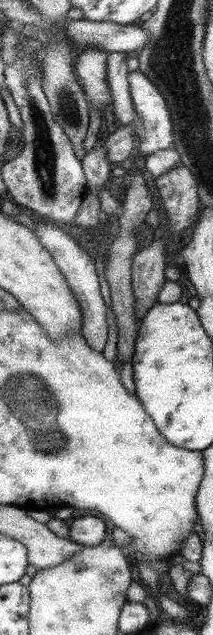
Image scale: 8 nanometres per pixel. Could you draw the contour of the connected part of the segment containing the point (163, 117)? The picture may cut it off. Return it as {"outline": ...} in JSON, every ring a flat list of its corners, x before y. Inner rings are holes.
{"outline":[[139,70,128,74,128,84,135,112,142,122,142,139,138,146,139,155,147,157,152,152,168,149,173,142,173,123,170,112,167,110,167,102,159,93,159,89]]}

